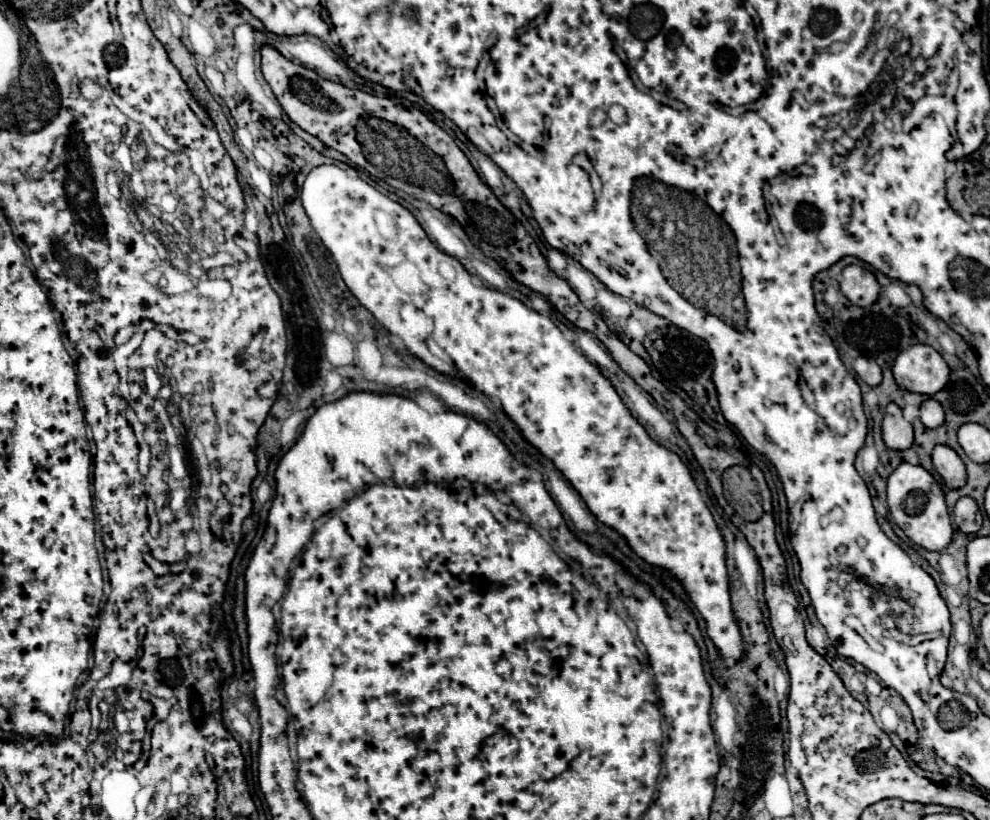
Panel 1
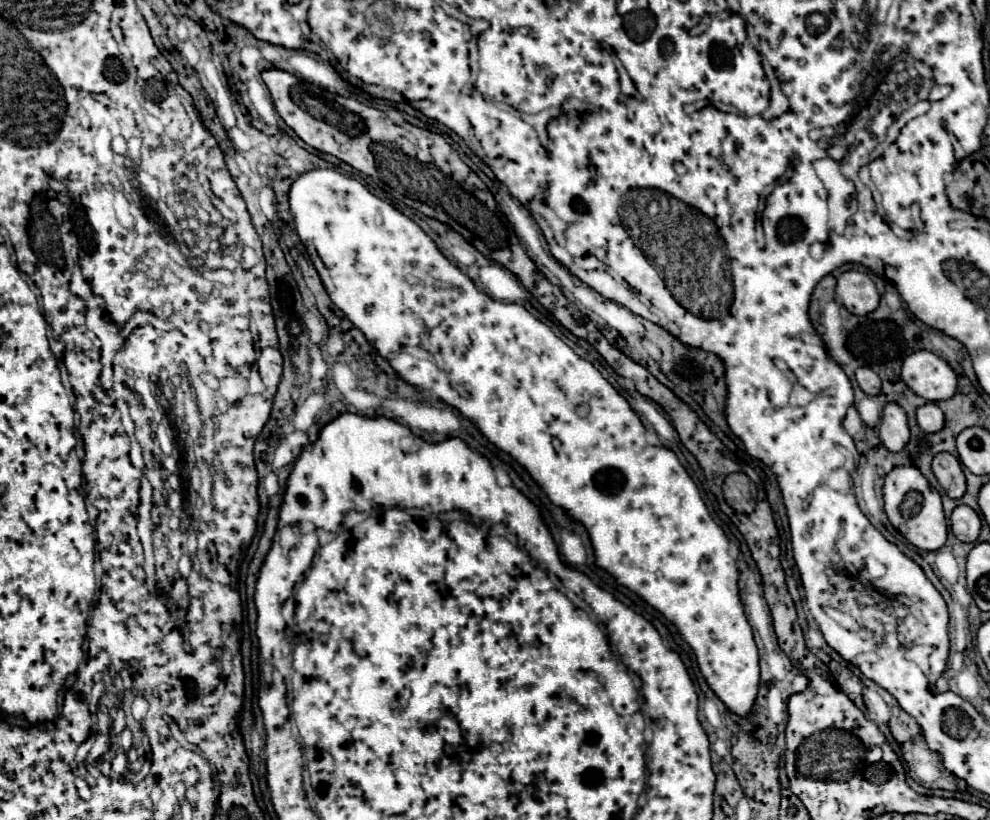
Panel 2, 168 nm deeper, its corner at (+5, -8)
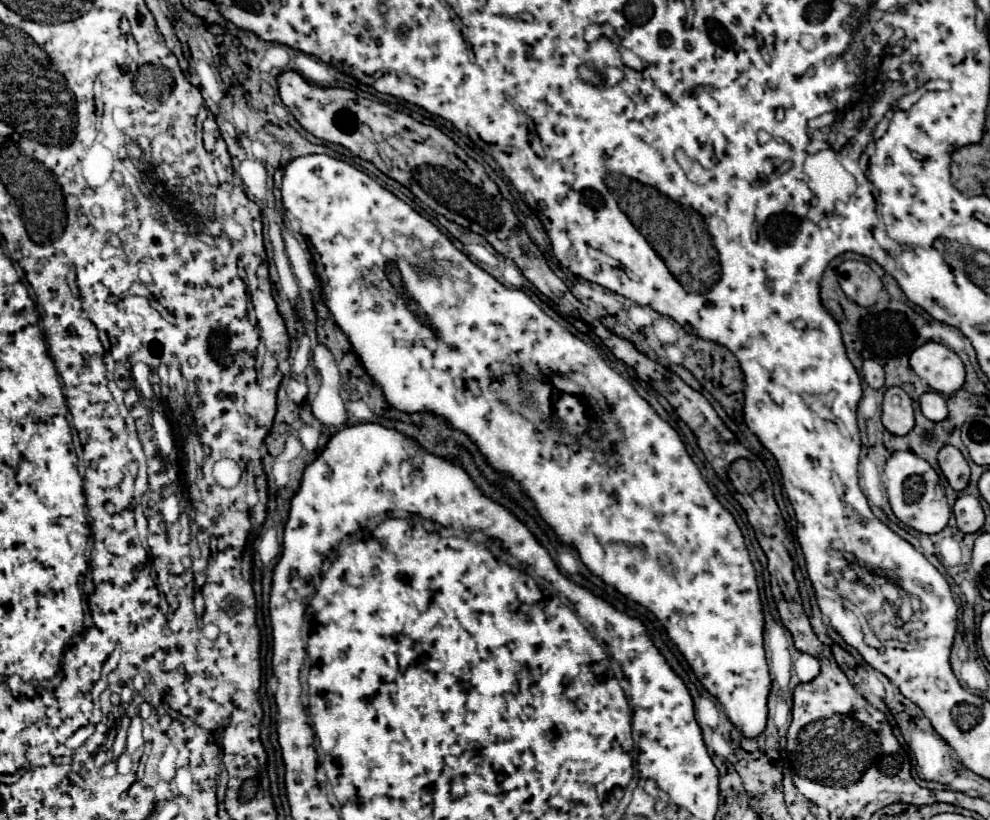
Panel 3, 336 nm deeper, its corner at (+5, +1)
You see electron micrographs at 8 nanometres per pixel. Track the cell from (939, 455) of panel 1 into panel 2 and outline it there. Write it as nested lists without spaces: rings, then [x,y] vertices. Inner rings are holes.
[[[938,453],[932,461],[932,471],[950,499],[960,499],[966,491],[966,477],[960,461],[950,453]]]

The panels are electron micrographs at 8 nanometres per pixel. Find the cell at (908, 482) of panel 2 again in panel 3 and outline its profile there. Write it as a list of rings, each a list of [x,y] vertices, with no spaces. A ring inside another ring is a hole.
[[[908,450],[894,452],[886,462],[882,480],[888,490],[890,508],[900,522],[922,534],[938,534],[940,530],[946,528],[950,518],[950,506],[946,502],[940,476],[932,470],[932,466],[926,460]]]

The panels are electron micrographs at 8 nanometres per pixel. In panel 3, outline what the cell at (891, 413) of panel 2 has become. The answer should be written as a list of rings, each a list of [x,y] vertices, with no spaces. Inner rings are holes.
[[[888,388],[882,404],[882,424],[894,436],[906,436],[914,426],[912,400],[902,388]]]

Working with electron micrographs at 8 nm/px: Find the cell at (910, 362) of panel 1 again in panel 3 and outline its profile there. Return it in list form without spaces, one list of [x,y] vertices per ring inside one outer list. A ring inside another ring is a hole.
[[[926,342],[910,354],[912,370],[940,394],[952,394],[964,384],[964,364],[948,346]]]

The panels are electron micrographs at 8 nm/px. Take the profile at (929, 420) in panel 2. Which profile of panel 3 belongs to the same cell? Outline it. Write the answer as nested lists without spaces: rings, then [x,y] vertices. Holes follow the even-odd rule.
[[[926,392],[920,396],[920,408],[922,414],[932,422],[942,422],[948,416],[946,400],[938,392]]]

